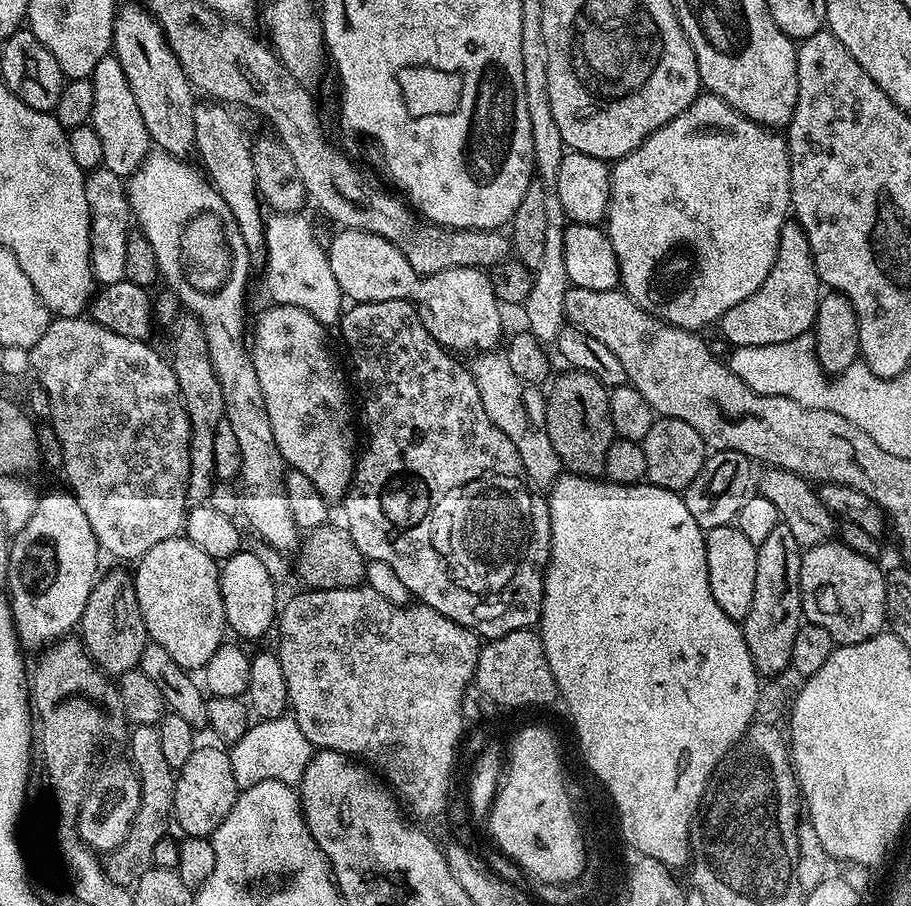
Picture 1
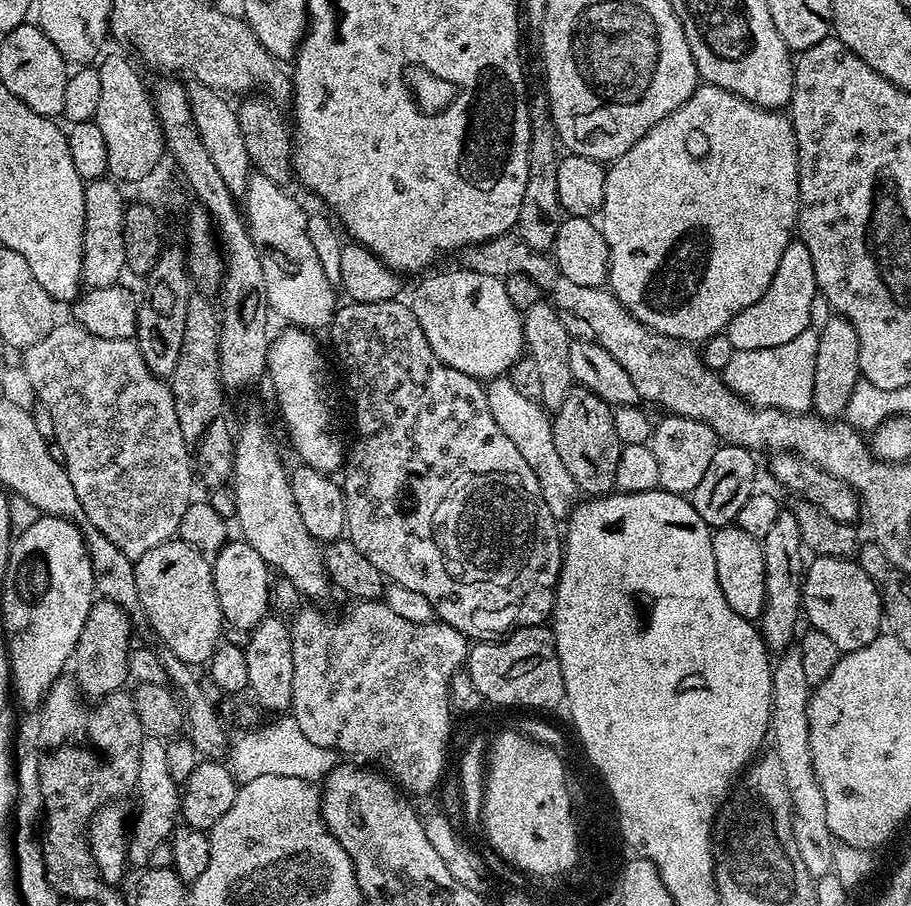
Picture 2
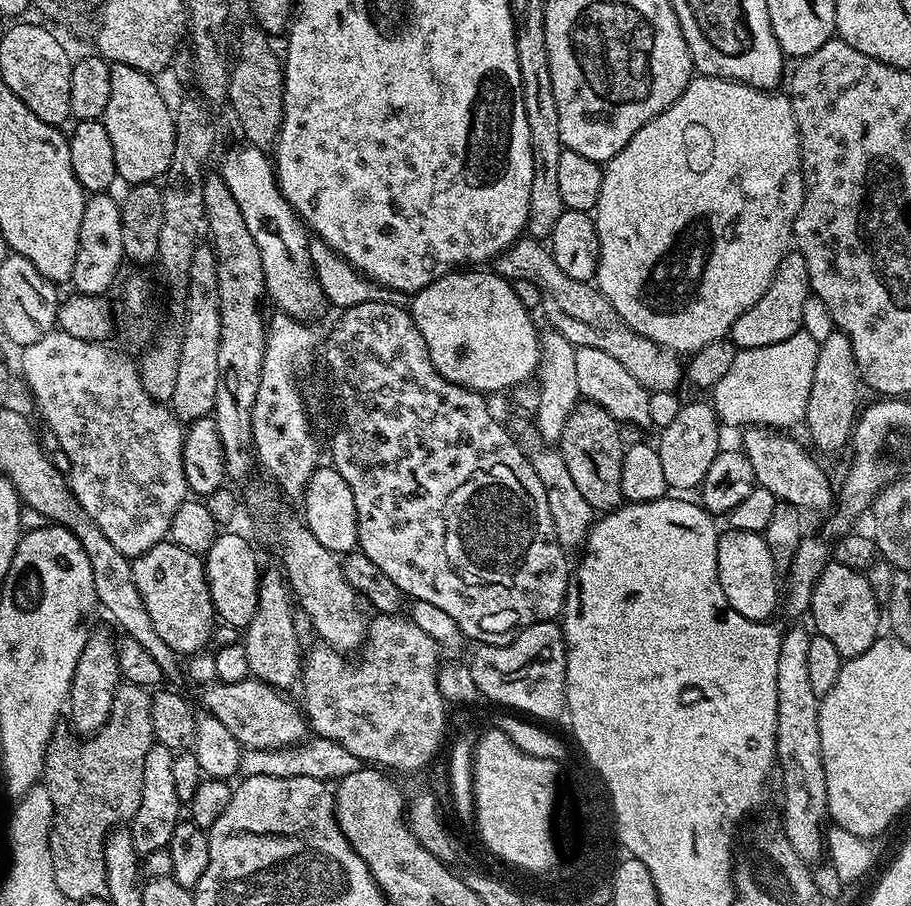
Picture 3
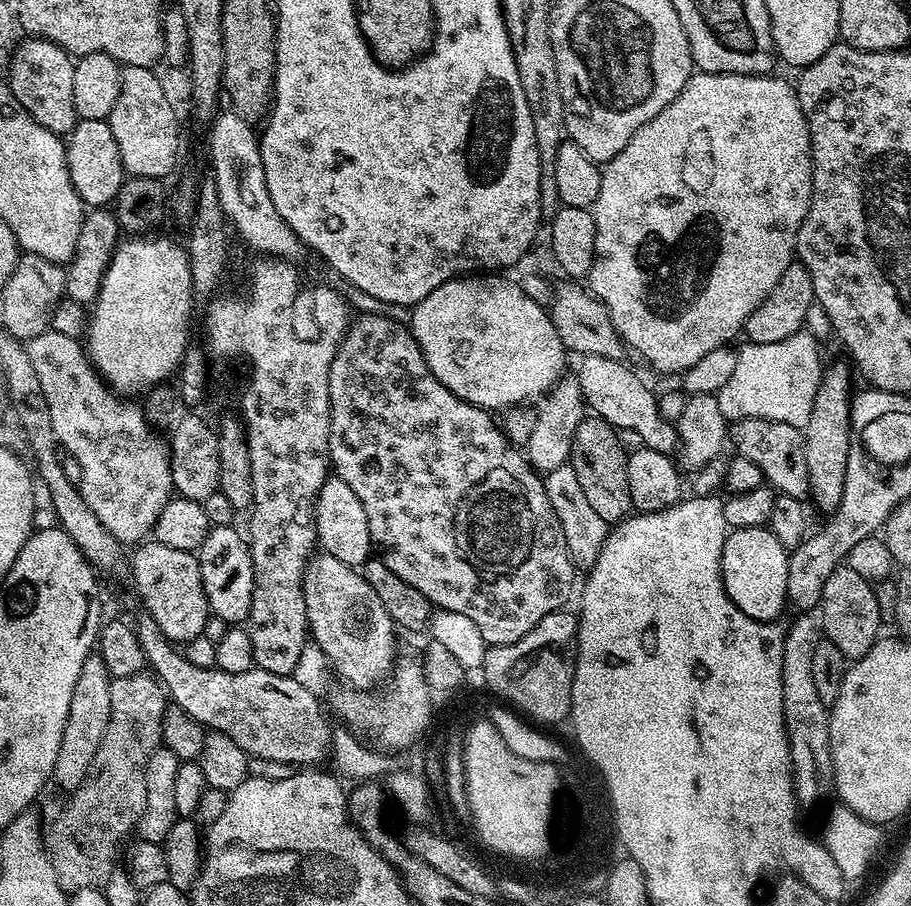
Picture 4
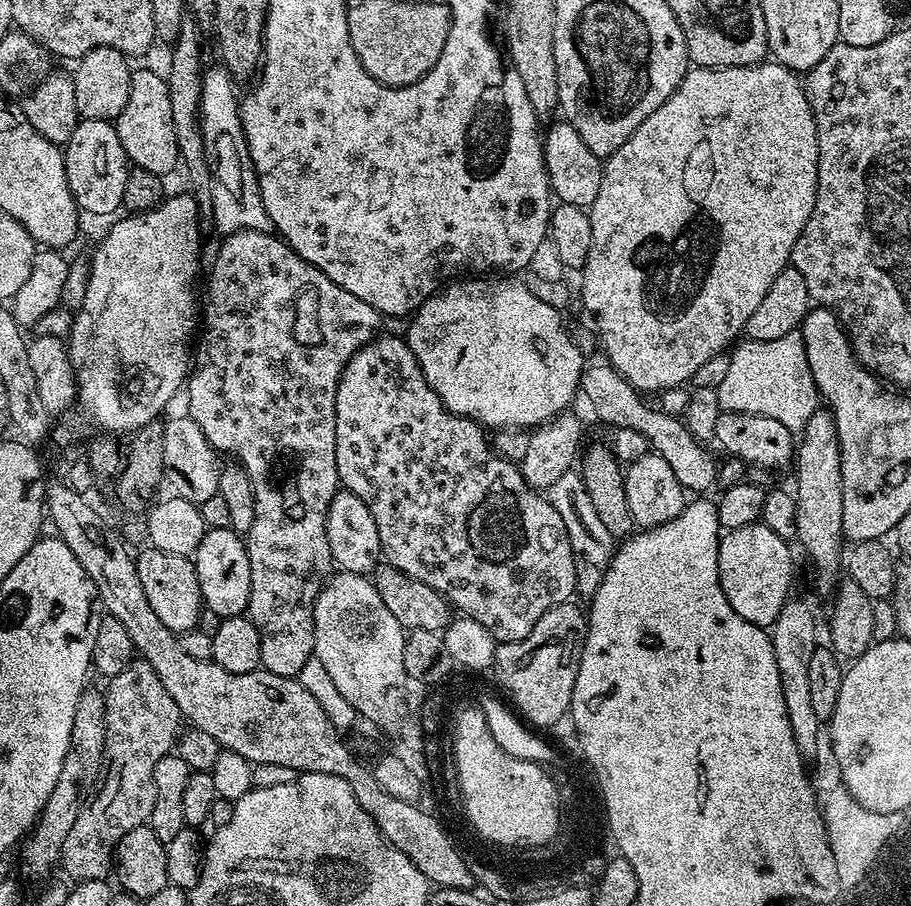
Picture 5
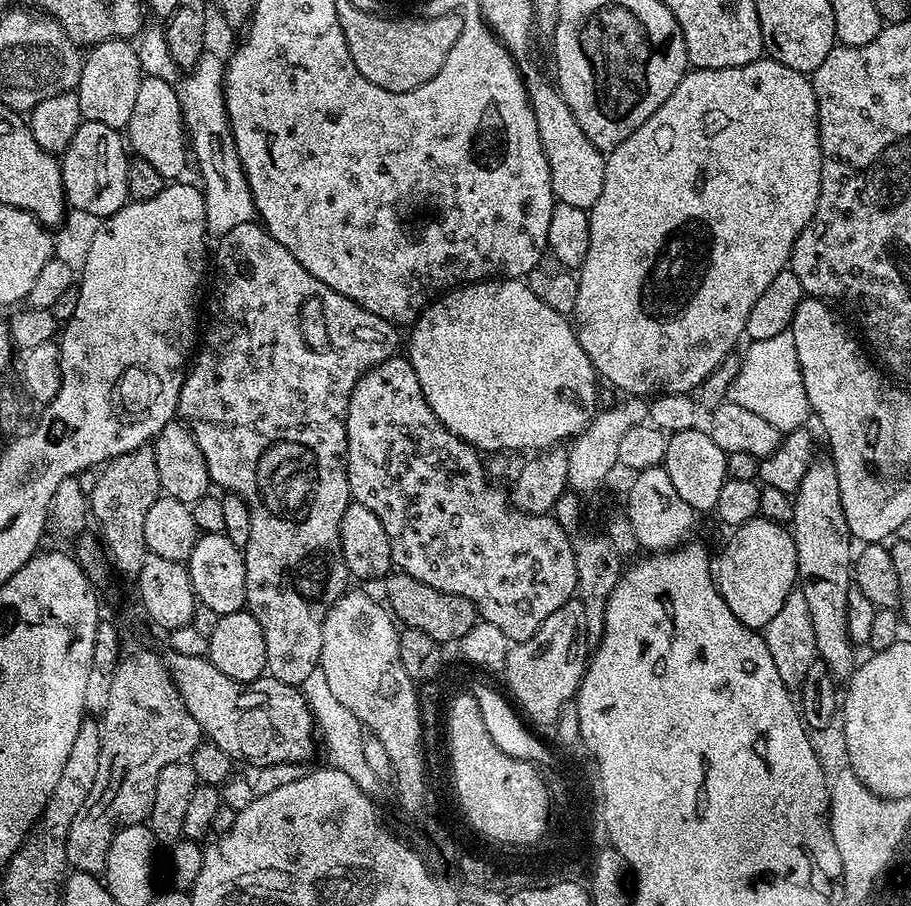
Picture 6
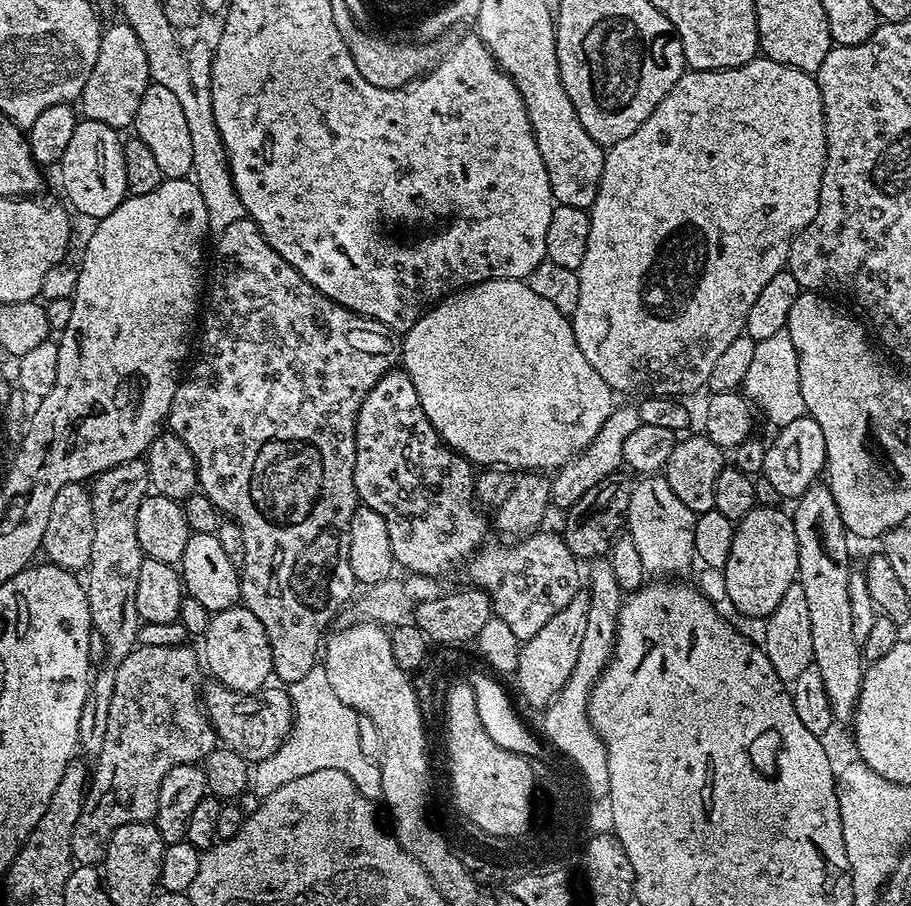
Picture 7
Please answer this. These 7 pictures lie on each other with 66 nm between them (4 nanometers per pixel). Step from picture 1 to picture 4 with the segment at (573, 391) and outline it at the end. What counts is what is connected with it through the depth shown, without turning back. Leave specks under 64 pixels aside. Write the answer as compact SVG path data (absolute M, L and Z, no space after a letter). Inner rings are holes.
M595 414L585 415L584 421L574 430L570 457L574 474L578 474L578 483L581 484L583 492L586 493L590 507L598 513L598 518L602 518L602 522L606 522L609 526L619 524L633 511L630 486L626 482L626 462L628 461L629 452L622 446L622 442L618 442L616 433L617 429L606 423L601 416Z

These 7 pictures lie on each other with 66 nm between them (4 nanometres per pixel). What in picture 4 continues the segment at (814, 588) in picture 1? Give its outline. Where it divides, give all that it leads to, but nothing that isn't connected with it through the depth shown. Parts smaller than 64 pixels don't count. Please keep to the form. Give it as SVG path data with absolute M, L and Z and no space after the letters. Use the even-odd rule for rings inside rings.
M847 566L836 568L834 574L825 576L818 609L818 624L826 639L834 642L838 650L842 650L845 660L855 662L862 659L881 635L882 621L873 581L862 578L862 574Z

